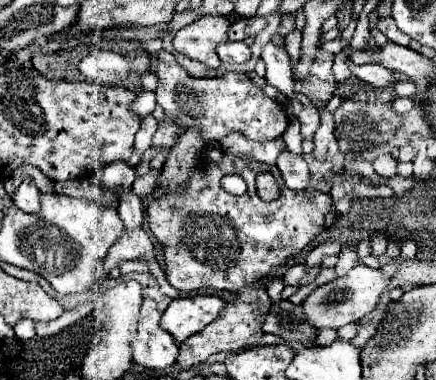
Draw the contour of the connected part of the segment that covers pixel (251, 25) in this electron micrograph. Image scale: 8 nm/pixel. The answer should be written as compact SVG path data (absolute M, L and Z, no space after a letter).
M260 16L238 18L232 22L232 26L228 30L228 38L230 40L246 40L250 36L256 36L264 26L266 26L266 20Z

